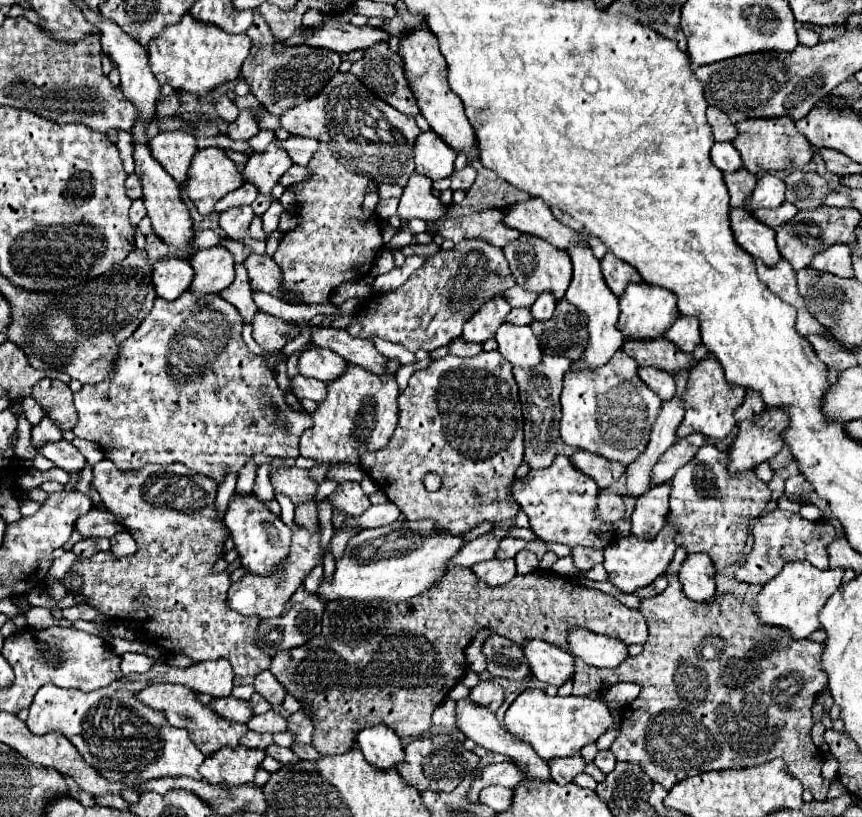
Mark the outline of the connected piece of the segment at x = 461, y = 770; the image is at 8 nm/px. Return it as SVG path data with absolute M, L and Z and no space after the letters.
M436 734L430 738L416 738L406 746L406 760L396 766L398 774L414 786L418 792L452 792L466 774L478 766L478 756L462 746L462 742L448 734Z

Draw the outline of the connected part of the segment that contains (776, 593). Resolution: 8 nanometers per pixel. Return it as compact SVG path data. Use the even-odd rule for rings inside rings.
M796 560L788 562L782 572L772 578L756 596L754 612L758 614L760 622L766 626L778 626L792 632L792 638L808 638L814 630L820 628L818 612L826 604L826 600L840 588L844 570L818 570L810 562Z

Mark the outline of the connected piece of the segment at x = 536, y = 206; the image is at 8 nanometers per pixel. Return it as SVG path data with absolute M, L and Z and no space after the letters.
M530 198L522 204L508 206L504 210L504 222L510 228L550 242L558 250L568 250L568 246L580 240L580 234L562 226L540 198Z

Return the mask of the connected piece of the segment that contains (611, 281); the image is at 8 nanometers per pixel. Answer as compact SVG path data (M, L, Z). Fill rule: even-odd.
M608 252L602 260L602 278L608 284L608 288L612 290L612 294L616 296L624 294L628 284L642 282L642 276L632 266L618 260L612 252Z

